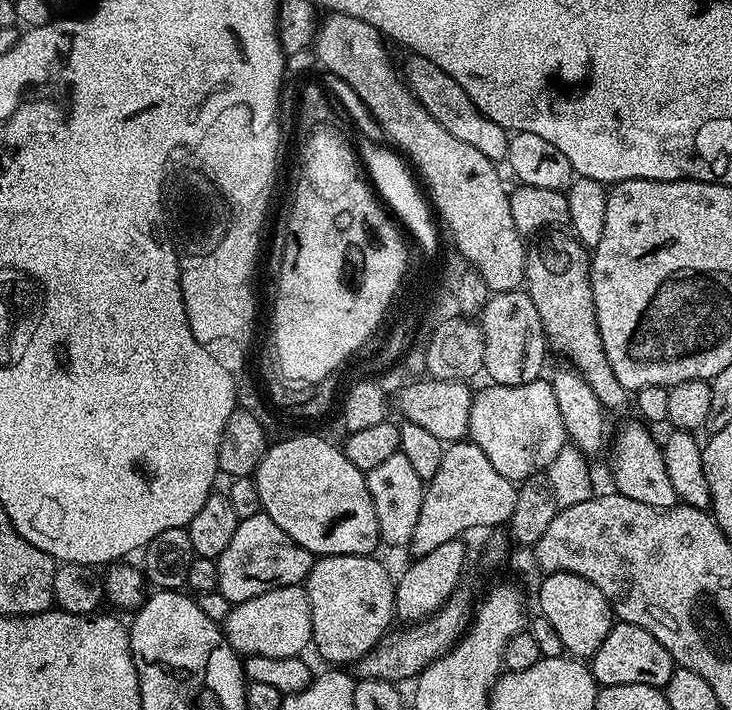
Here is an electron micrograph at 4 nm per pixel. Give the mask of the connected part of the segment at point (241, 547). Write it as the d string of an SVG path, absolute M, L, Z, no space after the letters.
M256 510L253 516L248 516L237 523L234 530L234 538L222 550L222 554L217 556L216 565L218 566L218 586L216 591L220 592L222 597L229 600L230 604L241 604L250 598L258 598L258 594L266 594L266 590L278 590L282 586L303 585L307 581L310 570L314 563L314 557L310 550L306 550L278 522L274 522L263 510Z

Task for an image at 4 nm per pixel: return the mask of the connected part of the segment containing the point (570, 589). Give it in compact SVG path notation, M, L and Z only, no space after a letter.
M549 572L543 577L544 581L540 584L540 608L539 615L548 619L550 626L554 626L554 631L558 633L558 638L562 638L562 646L565 653L573 658L590 658L602 646L606 634L612 629L614 623L614 613L611 604L586 578L578 574L569 572Z

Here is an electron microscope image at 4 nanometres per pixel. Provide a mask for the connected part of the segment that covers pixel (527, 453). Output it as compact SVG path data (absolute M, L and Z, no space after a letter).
M547 379L526 382L522 386L502 386L489 383L488 388L477 391L472 397L468 436L490 458L494 470L502 478L523 482L538 470L547 469L558 454L566 447L562 426L562 414L558 414L558 401Z

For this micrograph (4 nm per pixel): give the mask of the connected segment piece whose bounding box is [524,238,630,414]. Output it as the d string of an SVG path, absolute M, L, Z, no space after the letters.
M548 240L537 248L529 247L524 261L524 284L528 297L534 302L538 314L542 318L544 327L544 339L556 352L562 352L567 363L580 373L580 377L592 387L594 394L600 399L601 404L609 413L620 412L624 407L629 407L630 396L625 388L614 378L614 372L610 370L610 362L604 353L602 340L598 334L598 322L596 321L596 307L592 297L592 283L588 277L590 271L590 252L579 240Z

